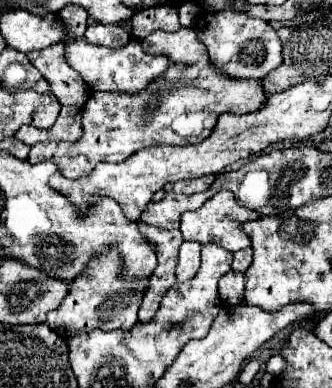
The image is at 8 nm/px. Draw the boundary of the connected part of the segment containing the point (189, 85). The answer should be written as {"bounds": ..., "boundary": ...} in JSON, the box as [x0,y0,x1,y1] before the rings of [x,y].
{"bounds":[28,28,266,178],"boundary":[[[180,28],[176,32],[156,30],[142,40],[142,50],[146,54],[168,56],[172,66],[170,76],[176,76],[176,84],[156,84],[162,90],[142,90],[140,94],[92,92],[82,108],[82,138],[72,143],[36,144],[30,148],[28,160],[32,164],[50,160],[56,162],[66,178],[82,178],[88,176],[98,162],[124,162],[134,152],[148,146],[198,144],[210,136],[220,114],[254,112],[266,102],[260,80],[232,80],[212,68],[208,52],[194,28]]]}

